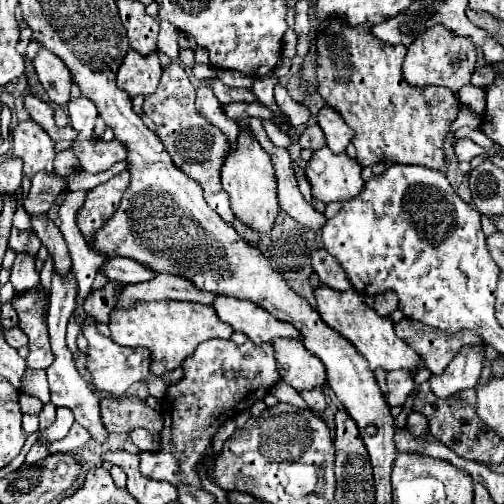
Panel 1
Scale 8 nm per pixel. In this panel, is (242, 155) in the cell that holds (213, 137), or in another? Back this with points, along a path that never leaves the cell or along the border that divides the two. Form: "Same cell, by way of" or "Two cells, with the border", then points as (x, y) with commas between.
Two cells, with the border (231, 150), (229, 150), (221, 170), (221, 182), (224, 191), (228, 194), (235, 217)

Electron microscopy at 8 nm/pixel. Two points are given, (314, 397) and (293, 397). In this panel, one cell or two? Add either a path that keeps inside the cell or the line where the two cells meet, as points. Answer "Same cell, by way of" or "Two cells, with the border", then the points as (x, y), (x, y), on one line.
Two cells, with the border (299, 392), (302, 396), (302, 399), (304, 399), (304, 401), (306, 401), (306, 403), (310, 405), (312, 410)

